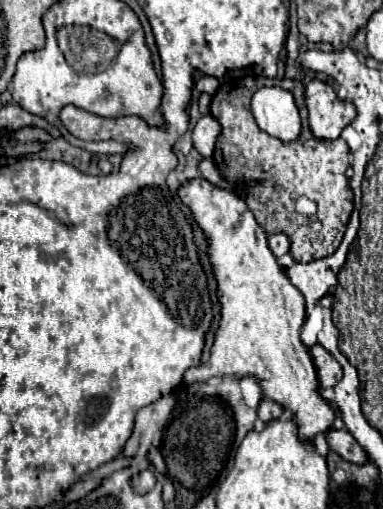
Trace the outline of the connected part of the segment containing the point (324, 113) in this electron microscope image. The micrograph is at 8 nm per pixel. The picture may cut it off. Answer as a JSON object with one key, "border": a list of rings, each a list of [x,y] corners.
{"border":[[[318,79],[306,85],[306,107],[310,129],[318,139],[338,139],[342,129],[356,117],[354,105],[338,99],[334,87]]]}

